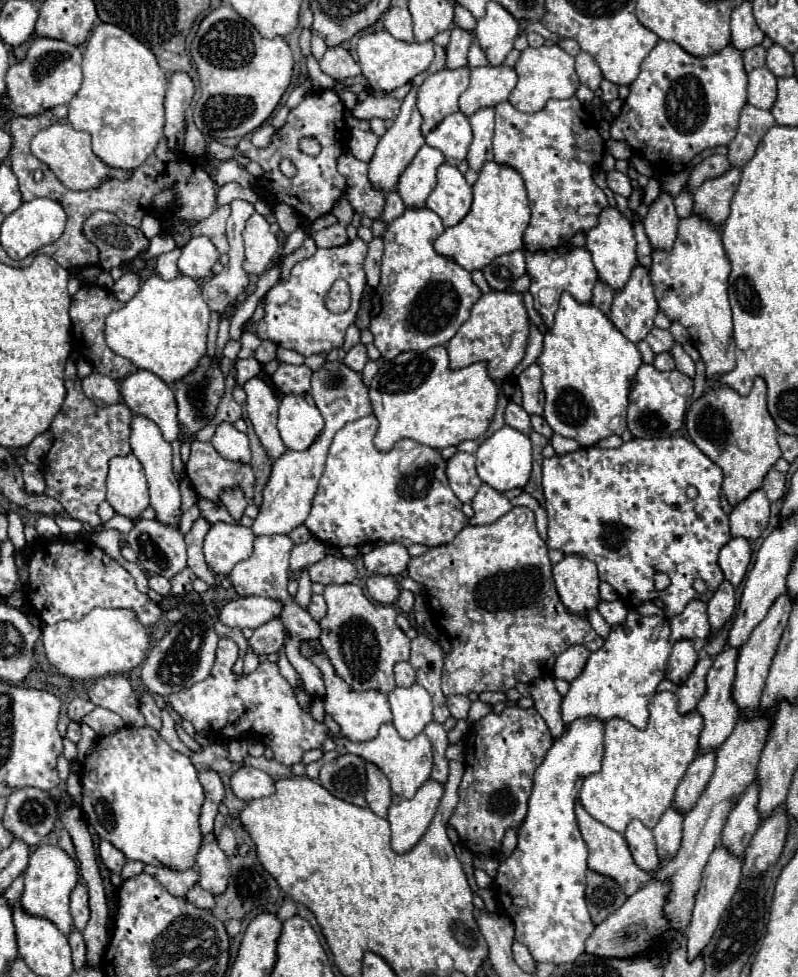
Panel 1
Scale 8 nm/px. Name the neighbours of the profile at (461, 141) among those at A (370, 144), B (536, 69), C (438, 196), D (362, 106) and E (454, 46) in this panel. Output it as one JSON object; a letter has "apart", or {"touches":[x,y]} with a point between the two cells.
{"A":"apart","B":"apart","C":{"touches":[450,164]},"D":"apart","E":"apart"}

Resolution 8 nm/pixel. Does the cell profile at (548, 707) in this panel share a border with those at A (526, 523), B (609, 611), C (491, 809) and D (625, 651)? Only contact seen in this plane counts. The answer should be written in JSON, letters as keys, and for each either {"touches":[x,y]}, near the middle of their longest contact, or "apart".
{"A":{"touches":[539,677]},"B":"apart","C":{"touches":[544,721]},"D":{"touches":[561,715]}}

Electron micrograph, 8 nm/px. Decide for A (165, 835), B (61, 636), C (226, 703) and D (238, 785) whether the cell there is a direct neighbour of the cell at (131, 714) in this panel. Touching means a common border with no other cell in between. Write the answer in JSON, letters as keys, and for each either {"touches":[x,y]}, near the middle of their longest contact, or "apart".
{"A":{"touches":[135,727]},"B":{"touches":[107,675]},"C":"apart","D":"apart"}

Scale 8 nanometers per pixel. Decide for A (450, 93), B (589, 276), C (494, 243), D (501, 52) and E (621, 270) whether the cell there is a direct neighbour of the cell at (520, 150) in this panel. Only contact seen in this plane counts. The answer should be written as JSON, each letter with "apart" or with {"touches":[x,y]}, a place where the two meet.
{"A":"apart","B":{"touches":[544,249]},"C":{"touches":[526,193]},"D":"apart","E":{"touches":[598,220]}}

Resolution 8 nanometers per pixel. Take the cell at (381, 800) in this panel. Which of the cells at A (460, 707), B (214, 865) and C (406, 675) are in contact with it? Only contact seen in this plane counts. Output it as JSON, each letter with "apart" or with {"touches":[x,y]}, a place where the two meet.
{"A":"apart","B":"apart","C":"apart"}

